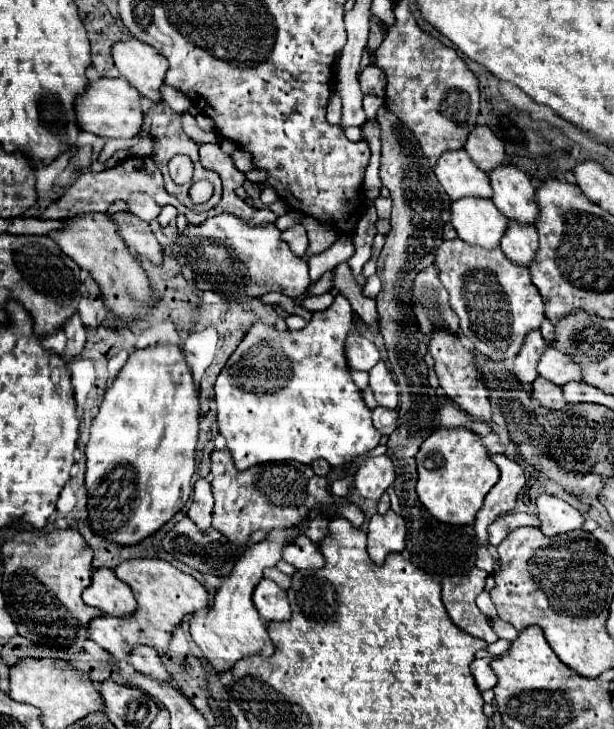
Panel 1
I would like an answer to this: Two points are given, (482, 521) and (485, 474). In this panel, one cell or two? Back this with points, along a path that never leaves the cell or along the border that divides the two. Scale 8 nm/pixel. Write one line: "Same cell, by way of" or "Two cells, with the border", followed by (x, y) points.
Two cells, with the border (473, 525), (476, 513), (482, 508), (485, 496), (499, 481), (500, 470), (492, 461), (491, 455)

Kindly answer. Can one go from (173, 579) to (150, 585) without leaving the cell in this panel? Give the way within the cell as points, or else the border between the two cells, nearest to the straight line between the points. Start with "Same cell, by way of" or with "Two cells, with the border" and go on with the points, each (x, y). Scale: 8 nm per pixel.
Same cell, by way of (162, 580)

